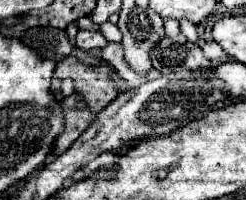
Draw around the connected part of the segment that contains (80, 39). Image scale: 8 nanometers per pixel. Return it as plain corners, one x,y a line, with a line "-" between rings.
78,32
76,34
76,48
88,52
92,48
104,48
106,46
106,38
100,32

